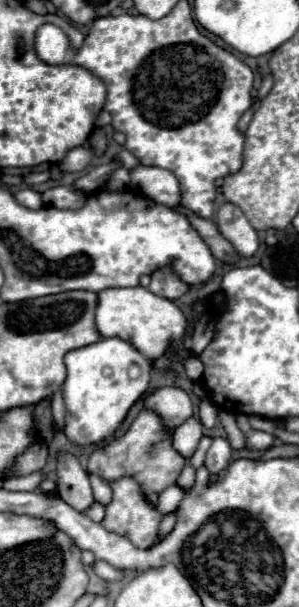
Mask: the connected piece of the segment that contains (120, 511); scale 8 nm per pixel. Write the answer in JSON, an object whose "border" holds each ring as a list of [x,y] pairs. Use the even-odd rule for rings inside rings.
{"border":[[[120,478],[116,482],[110,482],[110,486],[114,490],[114,496],[112,496],[112,502],[106,506],[106,518],[104,518],[102,526],[110,532],[126,536],[138,548],[150,548],[158,538],[158,524],[162,520],[162,514],[146,502],[136,480]]]}

